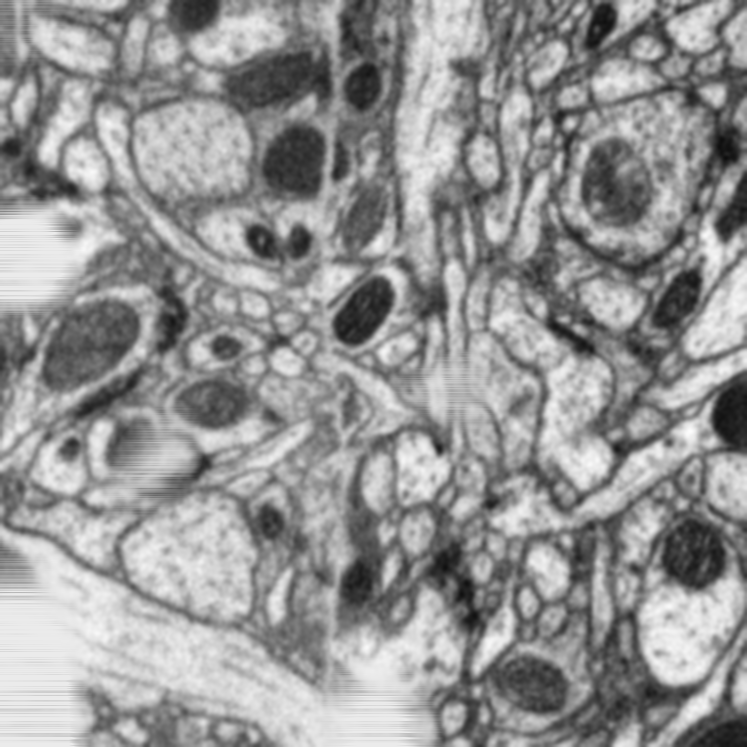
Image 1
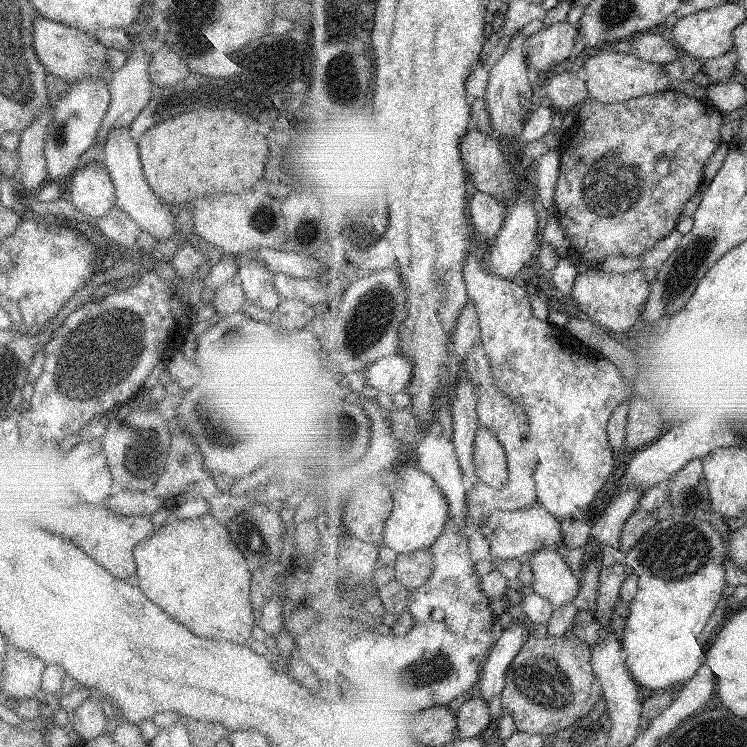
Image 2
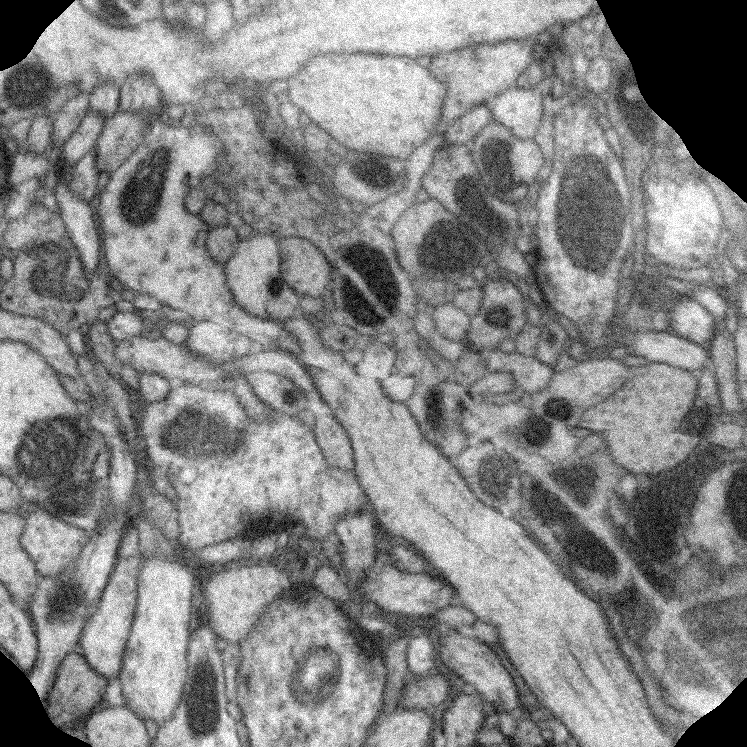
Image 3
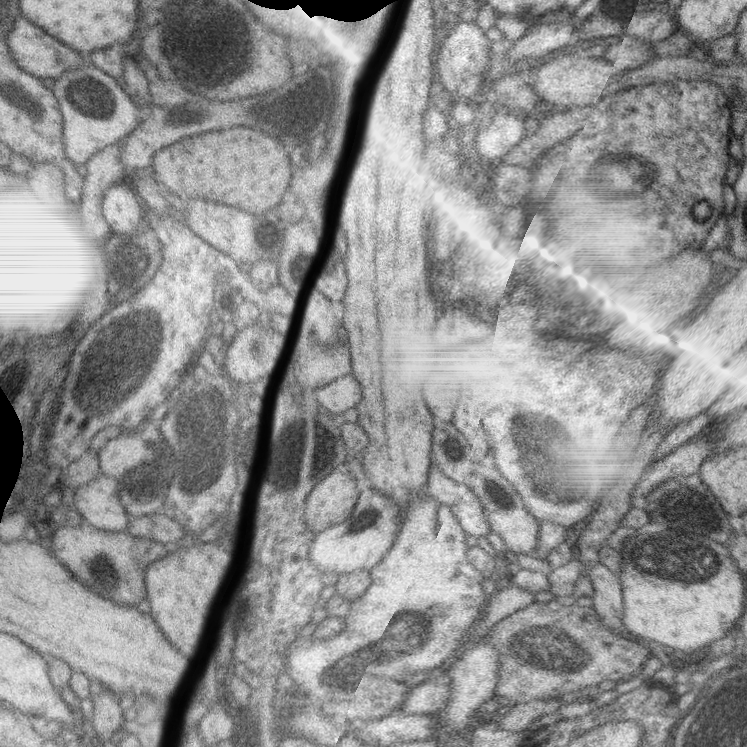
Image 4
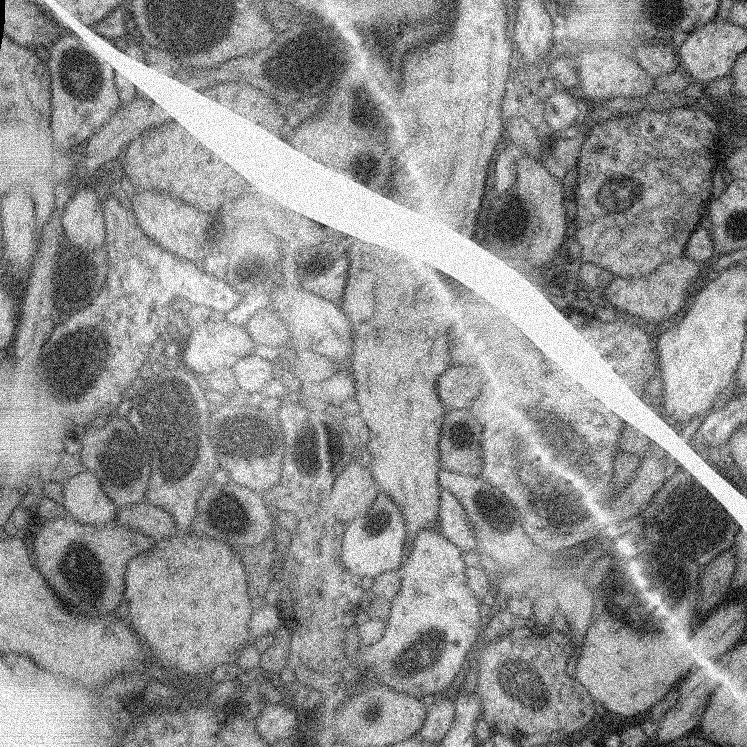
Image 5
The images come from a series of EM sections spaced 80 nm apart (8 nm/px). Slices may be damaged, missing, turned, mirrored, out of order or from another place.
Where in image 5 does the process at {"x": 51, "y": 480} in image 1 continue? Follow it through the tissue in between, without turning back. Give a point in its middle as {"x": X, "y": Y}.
{"x": 82, "y": 499}

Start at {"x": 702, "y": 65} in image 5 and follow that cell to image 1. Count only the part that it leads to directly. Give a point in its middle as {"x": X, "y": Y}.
{"x": 696, "y": 31}

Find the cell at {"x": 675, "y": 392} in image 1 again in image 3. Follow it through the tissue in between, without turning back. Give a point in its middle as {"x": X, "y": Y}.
{"x": 102, "y": 639}

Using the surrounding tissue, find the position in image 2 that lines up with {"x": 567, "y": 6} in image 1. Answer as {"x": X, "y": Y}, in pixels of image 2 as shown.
{"x": 567, "y": 0}

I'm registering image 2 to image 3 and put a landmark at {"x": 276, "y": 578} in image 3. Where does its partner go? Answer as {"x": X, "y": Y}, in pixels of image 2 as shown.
{"x": 580, "y": 294}

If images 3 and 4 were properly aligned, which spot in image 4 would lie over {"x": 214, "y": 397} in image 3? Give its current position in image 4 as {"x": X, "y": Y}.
{"x": 519, "y": 478}

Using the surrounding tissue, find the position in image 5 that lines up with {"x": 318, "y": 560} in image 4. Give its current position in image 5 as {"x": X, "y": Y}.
{"x": 355, "y": 556}

